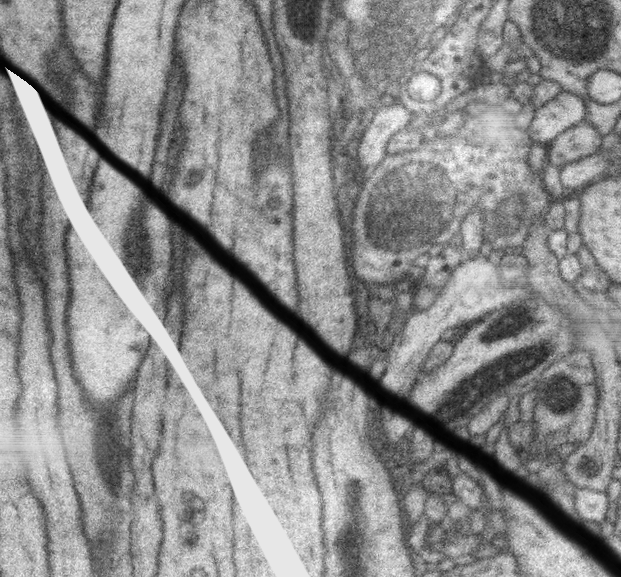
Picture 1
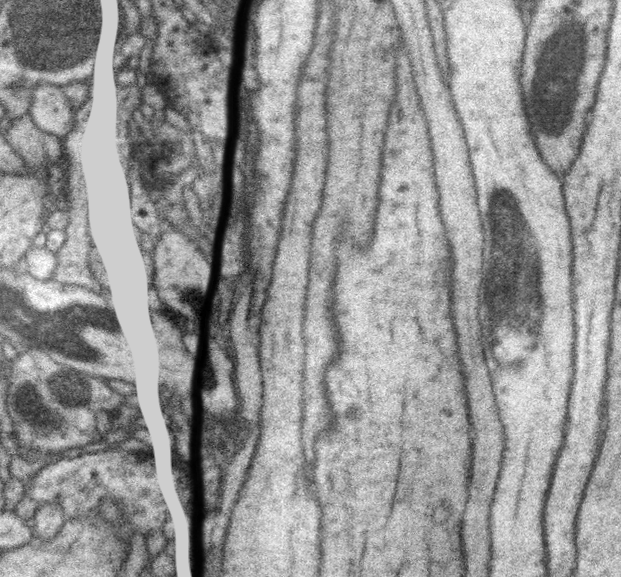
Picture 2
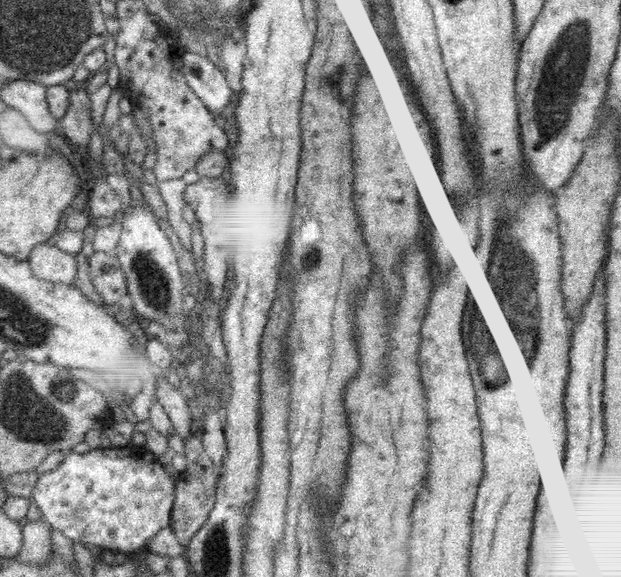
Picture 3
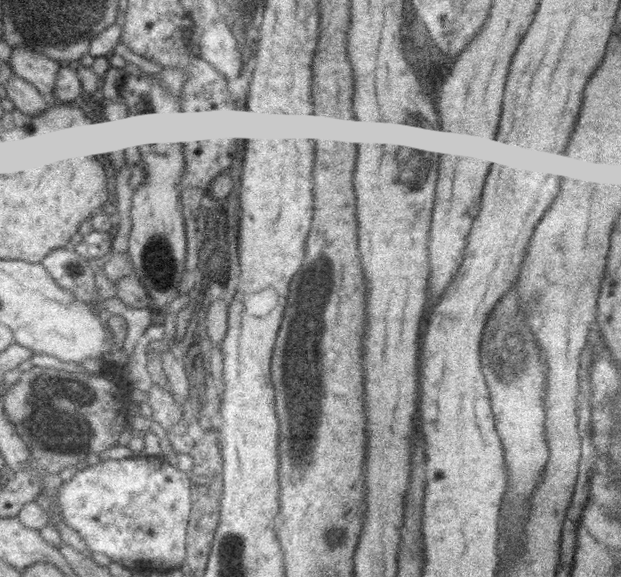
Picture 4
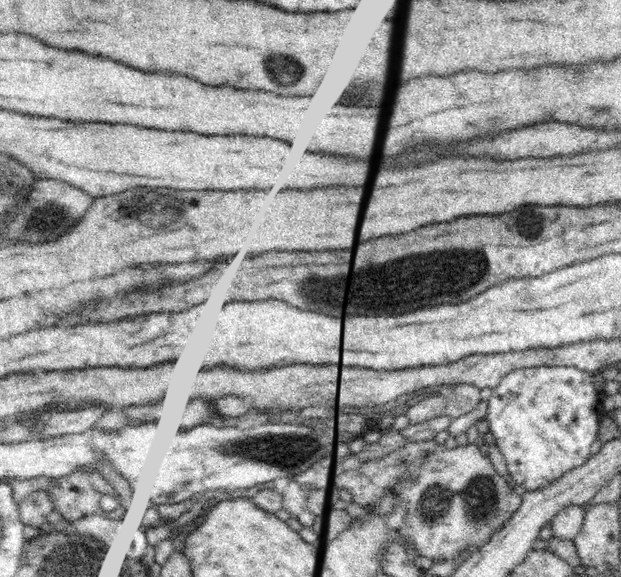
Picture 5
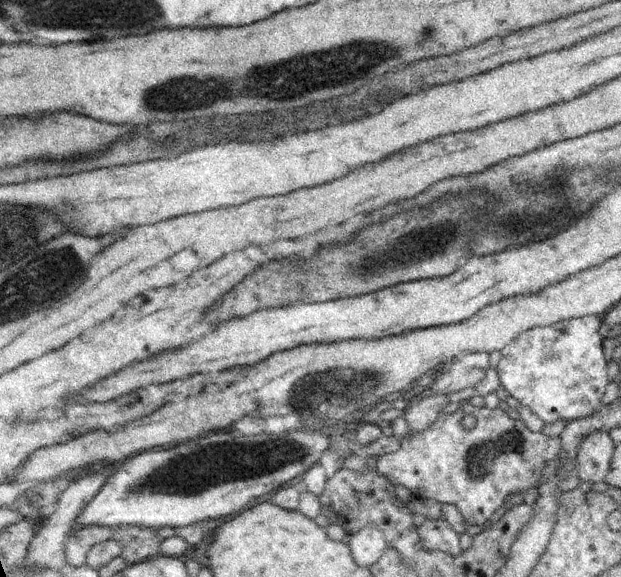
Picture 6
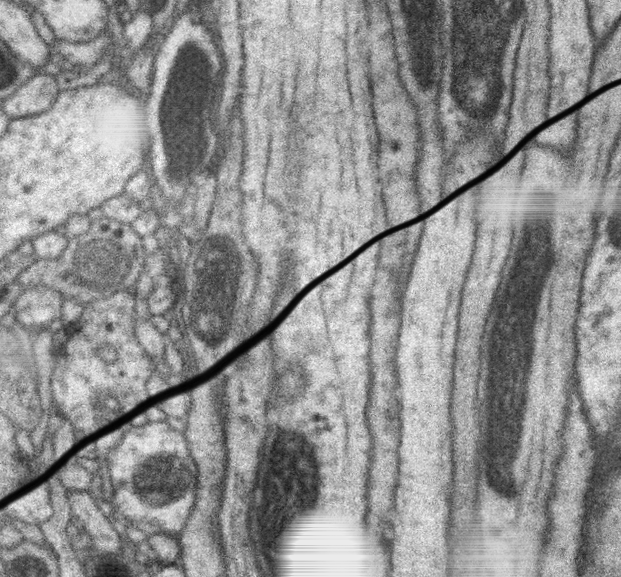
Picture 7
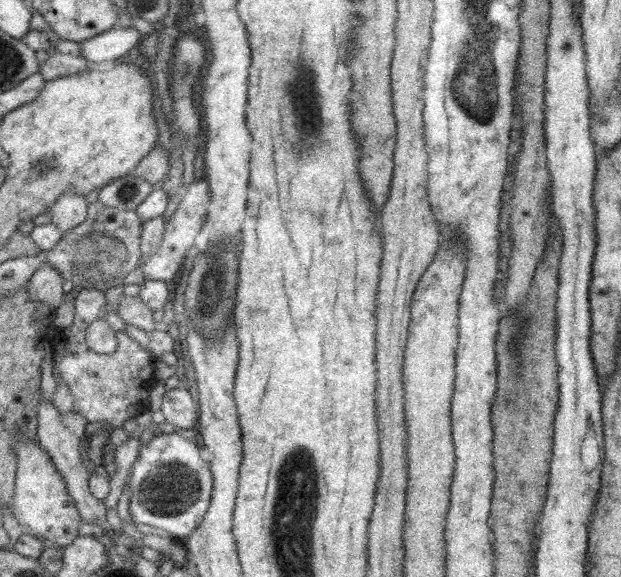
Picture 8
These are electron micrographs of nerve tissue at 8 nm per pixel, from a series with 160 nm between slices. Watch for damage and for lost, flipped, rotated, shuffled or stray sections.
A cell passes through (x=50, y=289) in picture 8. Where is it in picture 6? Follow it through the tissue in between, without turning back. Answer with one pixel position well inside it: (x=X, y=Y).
(x=433, y=534)

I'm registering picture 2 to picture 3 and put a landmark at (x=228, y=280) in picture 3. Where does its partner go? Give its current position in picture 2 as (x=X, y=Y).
(x=233, y=274)

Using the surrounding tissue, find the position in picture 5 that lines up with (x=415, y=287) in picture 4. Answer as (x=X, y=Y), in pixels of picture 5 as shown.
(x=293, y=192)

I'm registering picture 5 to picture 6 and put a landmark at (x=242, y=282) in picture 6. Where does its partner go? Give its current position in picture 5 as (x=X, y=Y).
(x=256, y=271)

